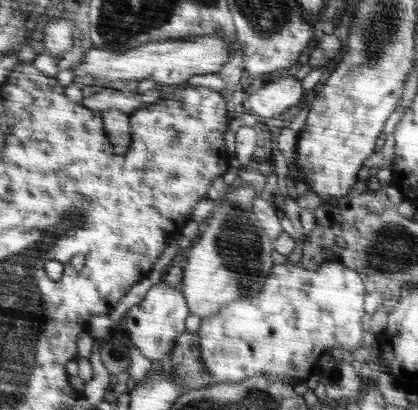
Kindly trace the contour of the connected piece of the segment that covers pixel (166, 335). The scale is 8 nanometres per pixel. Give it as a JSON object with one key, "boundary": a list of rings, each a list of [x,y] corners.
{"boundary":[[[162,281],[160,284],[152,285],[144,299],[127,311],[122,323],[126,326],[132,343],[142,355],[152,361],[153,366],[157,367],[169,357],[175,339],[188,331],[185,328],[185,319],[189,317],[189,312],[187,301],[181,291],[181,283],[167,285]]]}

